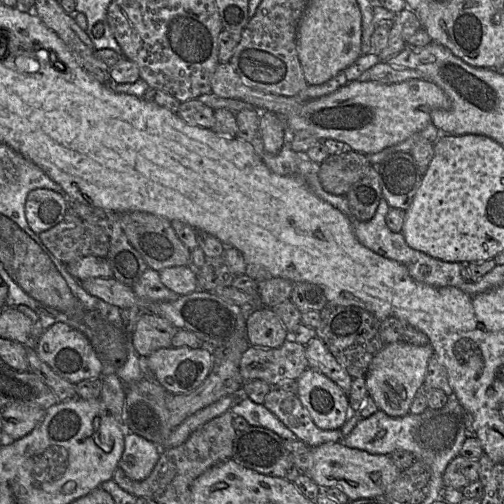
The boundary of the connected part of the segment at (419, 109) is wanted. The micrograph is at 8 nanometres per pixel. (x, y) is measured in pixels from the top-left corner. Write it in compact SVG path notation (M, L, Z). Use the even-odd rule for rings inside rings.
M412 79L395 84L355 80L329 95L304 103L298 113L284 119L291 132L306 130L321 141L338 140L367 155L405 141L432 122L434 109L450 107L448 96L429 80Z

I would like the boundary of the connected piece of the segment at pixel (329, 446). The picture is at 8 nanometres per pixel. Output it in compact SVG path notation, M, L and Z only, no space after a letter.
M339 441L339 442L327 442L319 446L313 447L312 448L312 465L310 466L310 470L302 473L307 474L320 488L329 488L329 487L335 486L340 488L349 497L350 500L358 500L363 498L384 497L386 490L398 478L400 472L401 470L393 462L391 455L371 454L365 450L350 448L346 446L343 441Z

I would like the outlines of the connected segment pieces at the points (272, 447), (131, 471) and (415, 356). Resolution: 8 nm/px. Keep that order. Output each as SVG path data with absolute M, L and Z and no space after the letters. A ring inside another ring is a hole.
M249 426L237 431L232 459L256 472L294 481L301 471L291 460L284 441L267 428Z
M126 433L118 466L130 479L142 481L151 474L159 457L159 446L134 433Z
M393 342L382 348L372 359L365 380L368 393L376 403L378 410L391 417L402 417L410 413L410 405L425 380L427 365L433 355L431 344L412 345L405 342Z

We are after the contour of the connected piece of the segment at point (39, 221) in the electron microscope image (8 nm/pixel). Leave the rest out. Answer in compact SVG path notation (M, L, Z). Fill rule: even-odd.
M49 189L32 190L25 203L28 225L39 235L61 222L69 207L69 199L64 194Z

